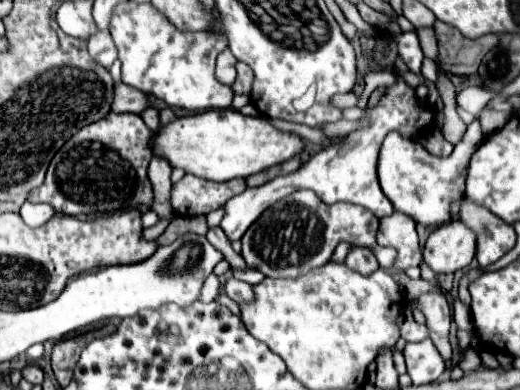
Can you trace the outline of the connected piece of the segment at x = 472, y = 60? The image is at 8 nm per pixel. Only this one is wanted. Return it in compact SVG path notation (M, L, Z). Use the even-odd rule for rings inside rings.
M440 20L434 24L434 30L440 46L438 62L444 72L456 76L474 74L486 52L492 50L500 40L498 34L486 34L476 40L470 40L462 36L454 26Z

